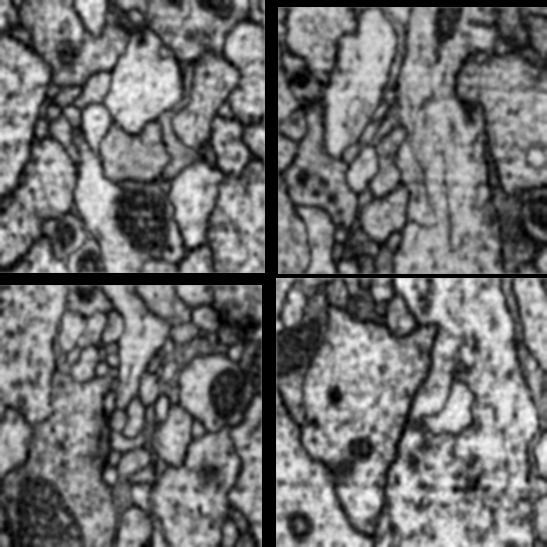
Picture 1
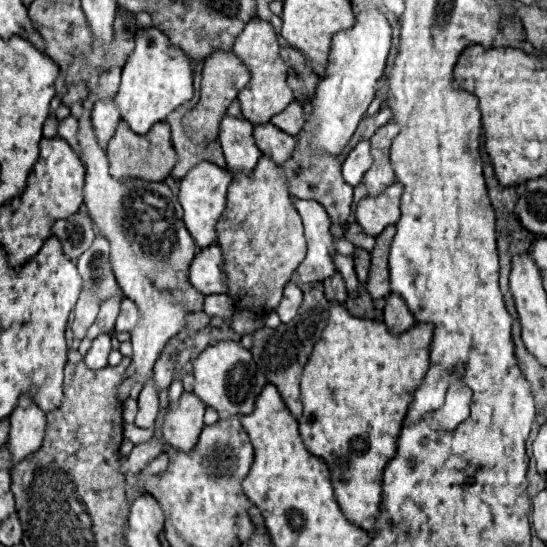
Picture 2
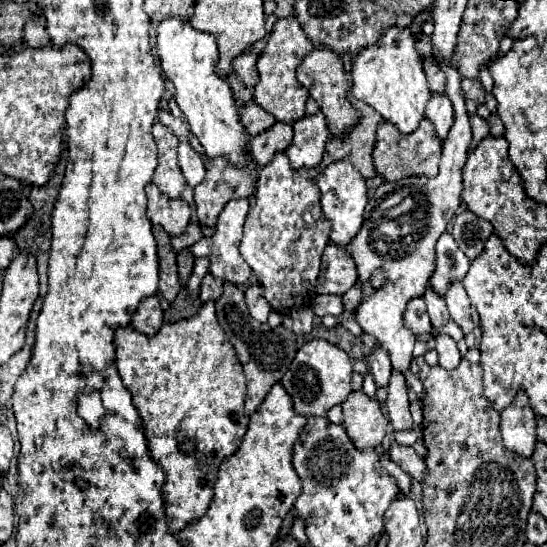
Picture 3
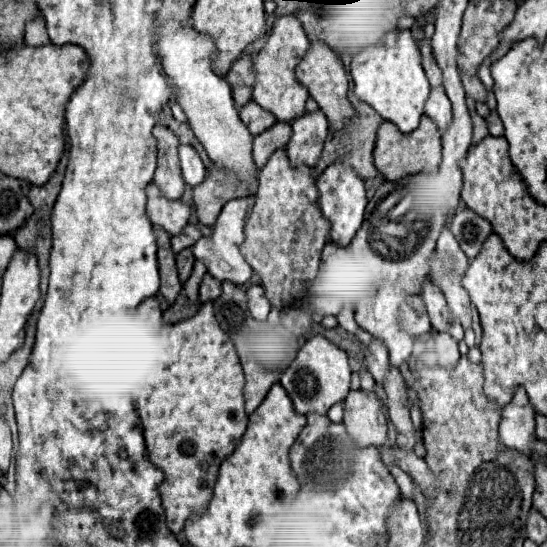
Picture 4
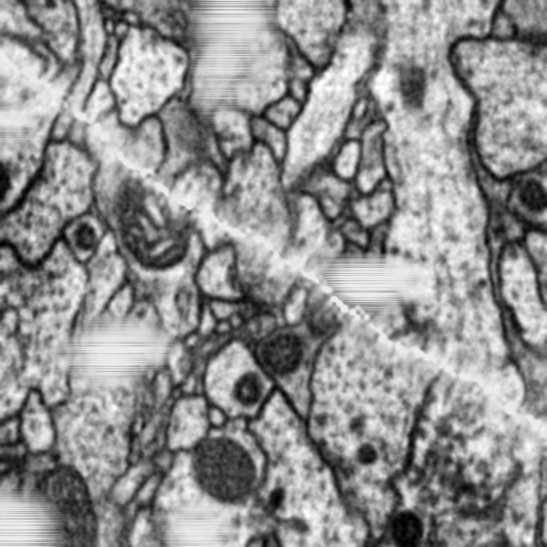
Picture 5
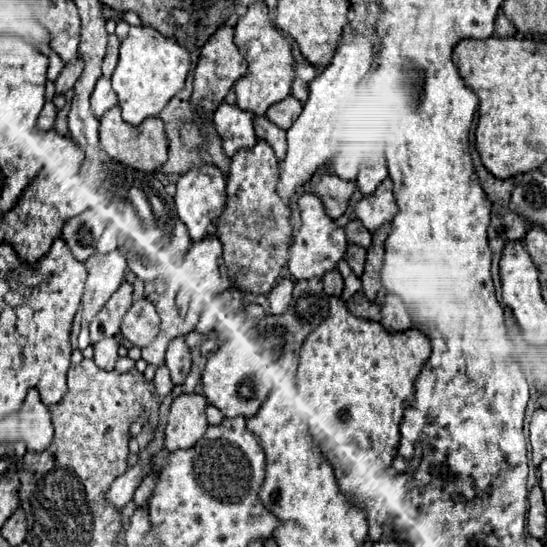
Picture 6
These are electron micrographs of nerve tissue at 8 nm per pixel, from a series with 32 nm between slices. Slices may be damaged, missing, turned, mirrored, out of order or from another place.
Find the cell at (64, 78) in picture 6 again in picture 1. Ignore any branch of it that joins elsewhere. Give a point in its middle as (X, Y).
(70, 93)

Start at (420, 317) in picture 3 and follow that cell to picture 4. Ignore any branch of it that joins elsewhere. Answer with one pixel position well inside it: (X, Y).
(412, 317)

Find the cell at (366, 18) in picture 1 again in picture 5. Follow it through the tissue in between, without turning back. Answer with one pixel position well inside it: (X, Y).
(310, 140)

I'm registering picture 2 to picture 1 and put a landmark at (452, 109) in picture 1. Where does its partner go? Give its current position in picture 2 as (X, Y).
(448, 102)

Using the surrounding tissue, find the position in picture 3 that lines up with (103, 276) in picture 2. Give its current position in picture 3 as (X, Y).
(443, 276)

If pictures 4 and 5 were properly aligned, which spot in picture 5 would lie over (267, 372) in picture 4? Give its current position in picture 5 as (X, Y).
(286, 378)

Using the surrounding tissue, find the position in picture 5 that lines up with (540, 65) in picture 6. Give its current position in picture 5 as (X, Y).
(539, 64)

